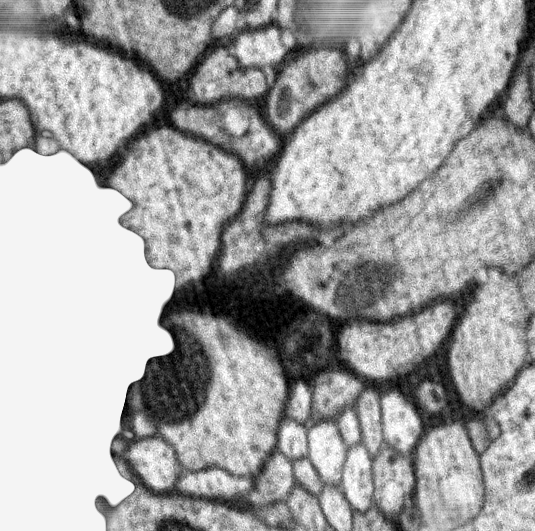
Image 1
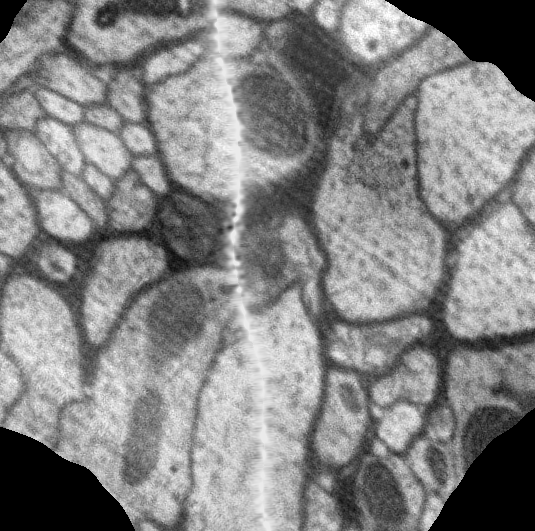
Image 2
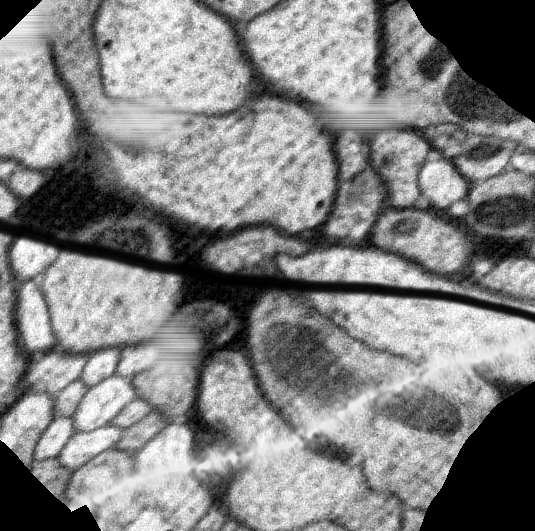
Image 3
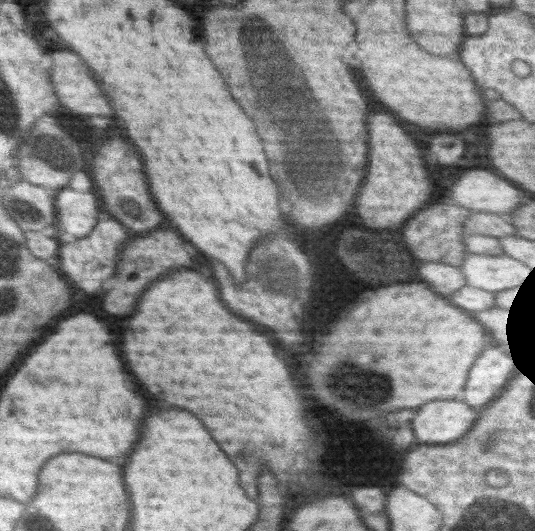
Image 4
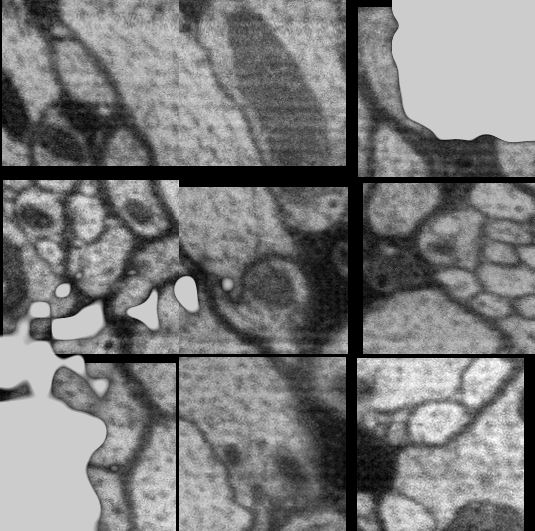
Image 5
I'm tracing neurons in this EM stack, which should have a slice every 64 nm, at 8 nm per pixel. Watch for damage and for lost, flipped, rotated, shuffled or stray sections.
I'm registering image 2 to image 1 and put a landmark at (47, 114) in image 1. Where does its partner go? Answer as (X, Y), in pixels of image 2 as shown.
(534, 250)

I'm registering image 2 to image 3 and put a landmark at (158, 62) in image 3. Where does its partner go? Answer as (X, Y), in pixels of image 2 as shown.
(458, 119)

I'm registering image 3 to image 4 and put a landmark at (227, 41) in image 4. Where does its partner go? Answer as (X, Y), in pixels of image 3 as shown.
(458, 388)

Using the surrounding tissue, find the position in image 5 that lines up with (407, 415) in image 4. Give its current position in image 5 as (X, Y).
(395, 419)

